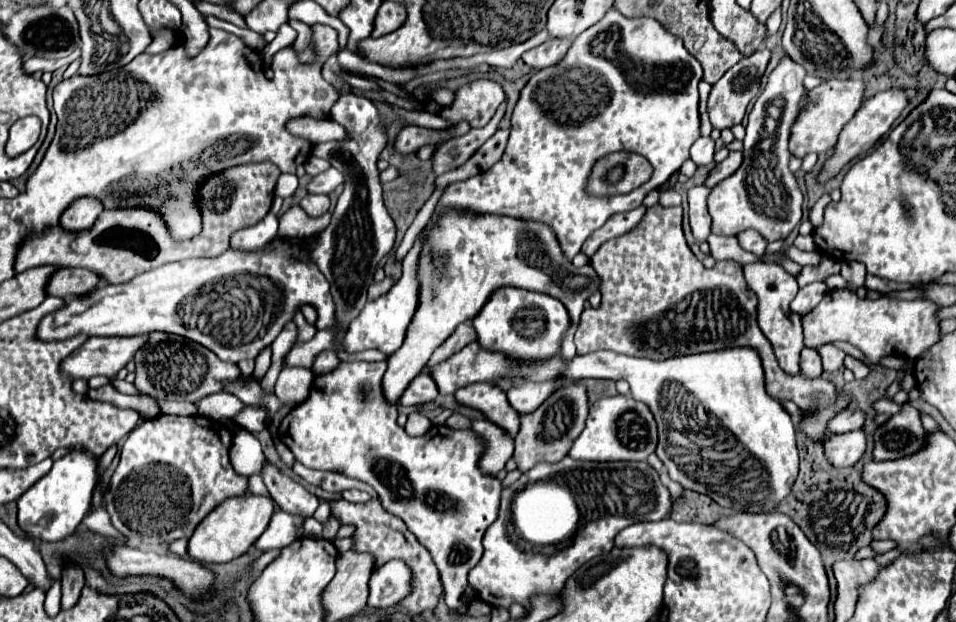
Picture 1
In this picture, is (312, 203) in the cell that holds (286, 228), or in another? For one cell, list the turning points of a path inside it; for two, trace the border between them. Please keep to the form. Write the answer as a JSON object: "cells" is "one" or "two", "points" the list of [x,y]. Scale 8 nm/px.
{"cells":"two","points":[[299,205],[312,218],[319,218],[328,213]]}

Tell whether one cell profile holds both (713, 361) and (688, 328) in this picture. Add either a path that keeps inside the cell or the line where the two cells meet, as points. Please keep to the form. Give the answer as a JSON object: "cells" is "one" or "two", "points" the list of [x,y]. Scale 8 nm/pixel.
{"cells":"two","points":[[613,352],[658,361],[676,356],[689,356],[697,353],[750,347],[760,357],[762,368],[764,369],[766,392],[780,401]]}

